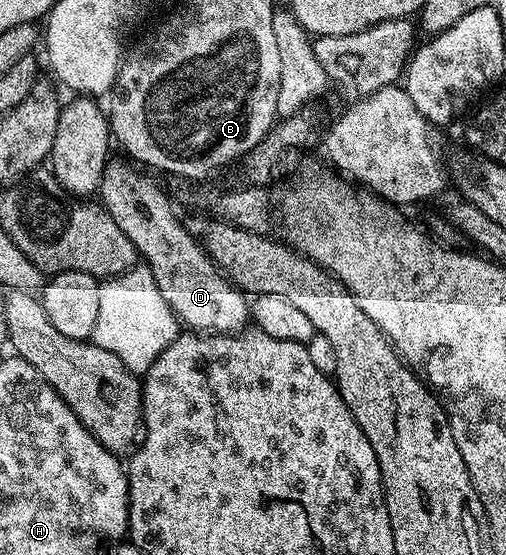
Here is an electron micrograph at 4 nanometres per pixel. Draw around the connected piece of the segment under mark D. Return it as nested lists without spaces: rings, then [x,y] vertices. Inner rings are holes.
[[[117,156],[107,161],[102,173],[100,202],[106,213],[112,216],[112,220],[116,220],[116,228],[120,228],[120,232],[124,232],[124,236],[128,236],[128,240],[132,240],[132,244],[138,249],[141,261],[149,268],[156,280],[156,288],[160,288],[160,296],[164,296],[164,300],[172,308],[179,323],[191,331],[204,334],[236,334],[240,330],[247,329],[252,318],[251,303],[247,295],[214,265],[214,261],[206,252],[205,245],[199,239],[197,242],[182,227],[181,220],[174,215],[175,203],[171,201],[168,194],[166,199],[165,192],[149,178],[151,175],[139,169],[133,161],[125,161],[121,162]]]

